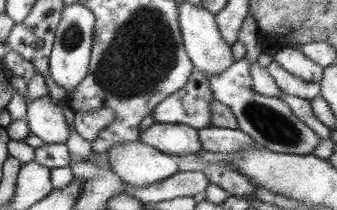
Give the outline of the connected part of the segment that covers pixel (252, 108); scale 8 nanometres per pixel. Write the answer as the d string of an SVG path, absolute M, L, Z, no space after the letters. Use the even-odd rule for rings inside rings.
M245 57L233 62L227 70L218 75L206 77L212 97L227 107L235 117L237 129L245 132L265 150L274 153L289 153L292 155L310 155L319 139L311 132L295 115L276 97L265 97L258 95L251 88L249 76L249 63Z

